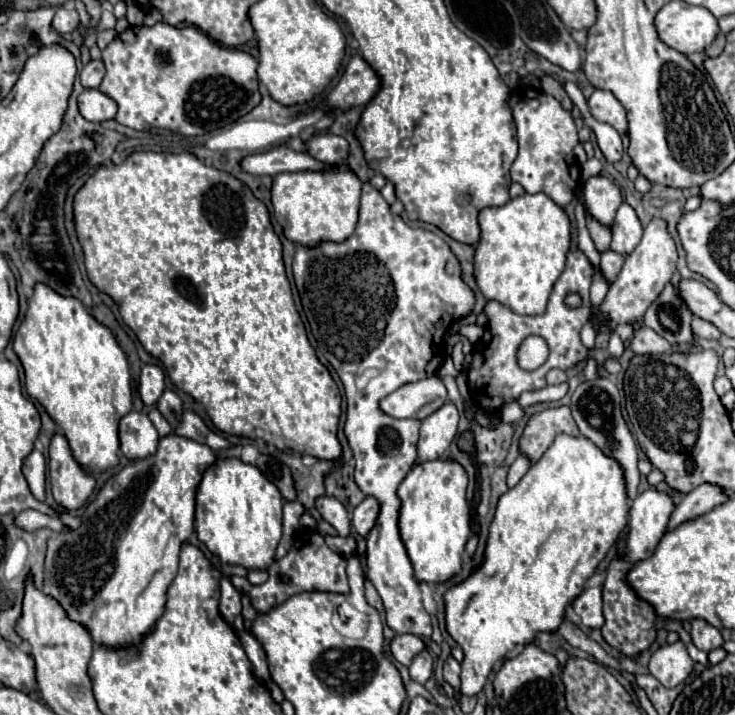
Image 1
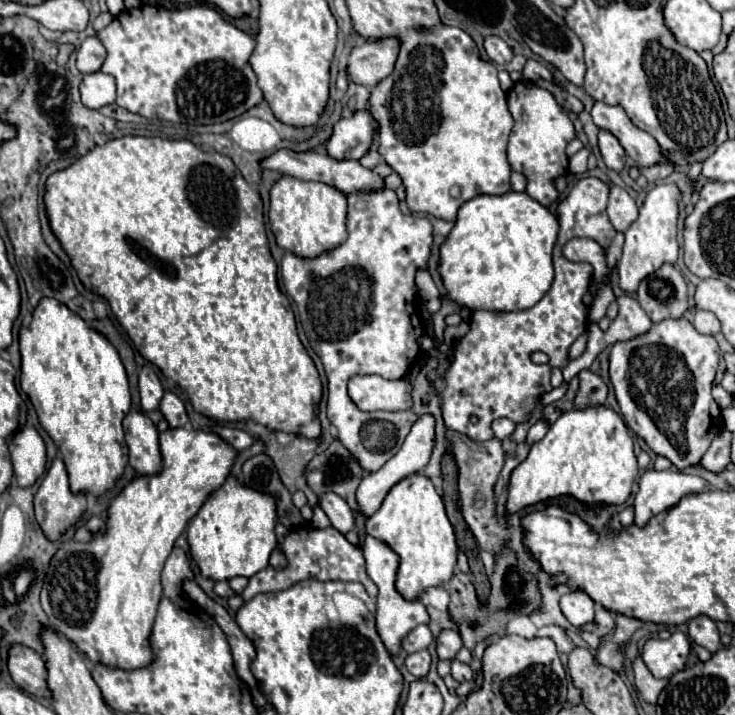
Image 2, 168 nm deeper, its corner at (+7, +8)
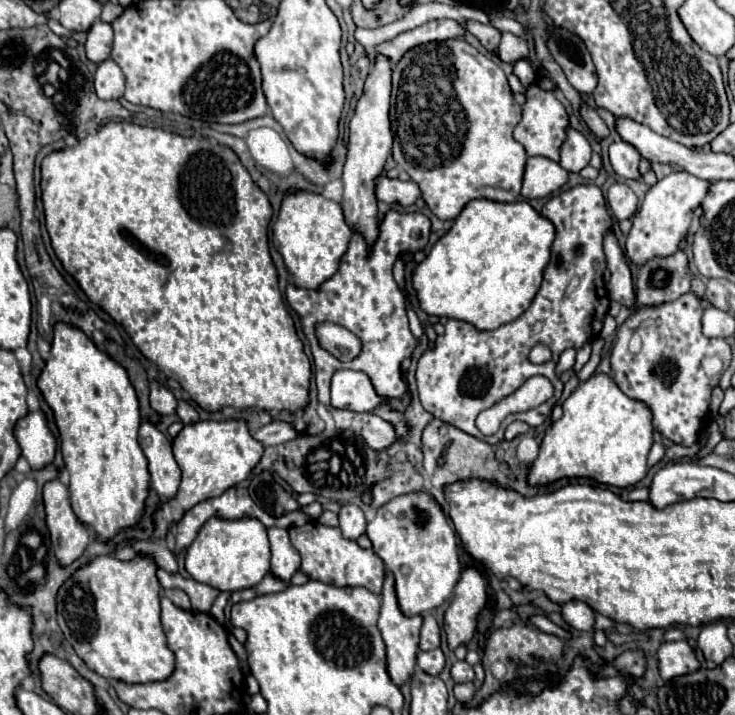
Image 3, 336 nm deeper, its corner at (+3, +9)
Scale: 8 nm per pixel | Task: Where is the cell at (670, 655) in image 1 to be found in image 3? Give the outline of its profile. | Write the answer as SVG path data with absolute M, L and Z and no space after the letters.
M687 640L663 642L657 650L657 660L659 660L659 674L663 680L695 672L701 666Z

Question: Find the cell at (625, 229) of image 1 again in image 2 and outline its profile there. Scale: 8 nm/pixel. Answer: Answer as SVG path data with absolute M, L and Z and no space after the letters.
M613 185L609 193L607 215L617 231L627 231L627 227L637 219L637 205L625 189Z

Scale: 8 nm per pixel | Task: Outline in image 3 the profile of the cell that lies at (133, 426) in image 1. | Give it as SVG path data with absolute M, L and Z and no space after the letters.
M141 422L139 444L149 460L151 488L161 498L171 498L181 482L181 470L171 452L171 440L151 422Z

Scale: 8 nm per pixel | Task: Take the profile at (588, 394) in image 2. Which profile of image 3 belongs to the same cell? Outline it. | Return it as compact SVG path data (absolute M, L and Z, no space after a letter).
M586 343L583 348L579 348L579 350L577 350L576 361L573 366L574 371L581 370L582 367L587 363L587 360L589 360L589 356L591 356L591 348L591 343Z

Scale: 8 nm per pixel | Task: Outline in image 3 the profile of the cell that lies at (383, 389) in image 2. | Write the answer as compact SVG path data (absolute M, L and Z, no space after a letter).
M337 370L331 380L331 404L335 408L371 412L389 402L387 396L377 394L371 378L357 370Z

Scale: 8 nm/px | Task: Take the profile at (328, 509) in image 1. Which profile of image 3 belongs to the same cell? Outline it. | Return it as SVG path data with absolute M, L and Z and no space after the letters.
M343 504L339 510L339 528L345 538L357 540L361 534L365 534L365 516L359 506L355 504Z

